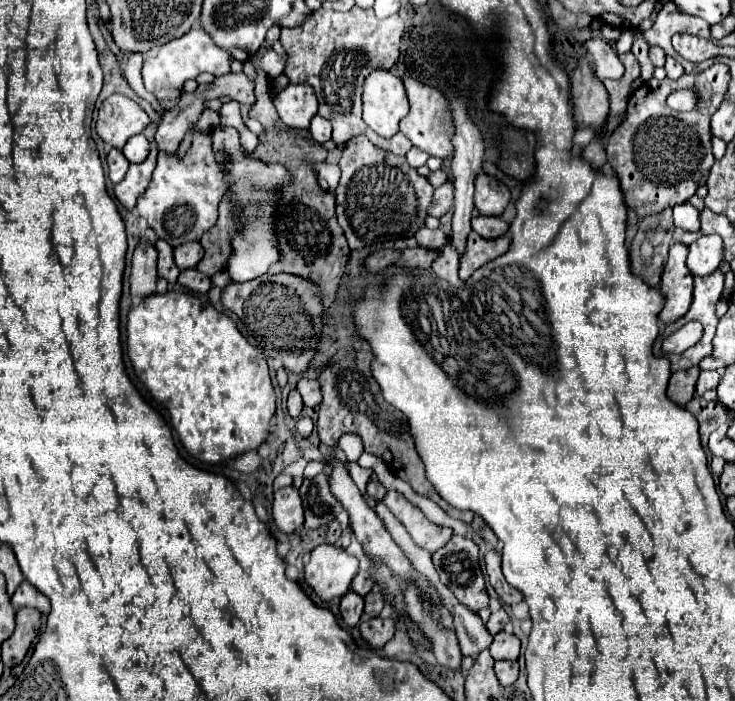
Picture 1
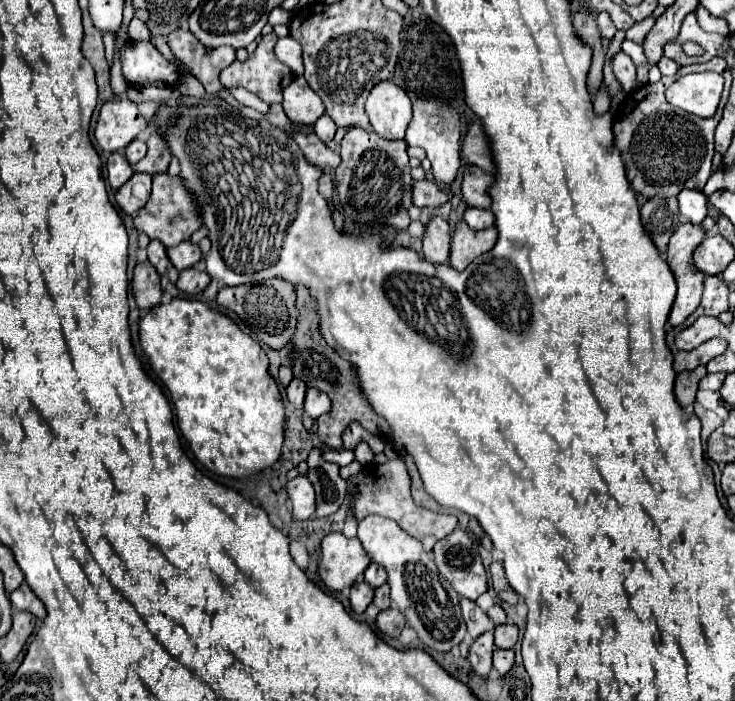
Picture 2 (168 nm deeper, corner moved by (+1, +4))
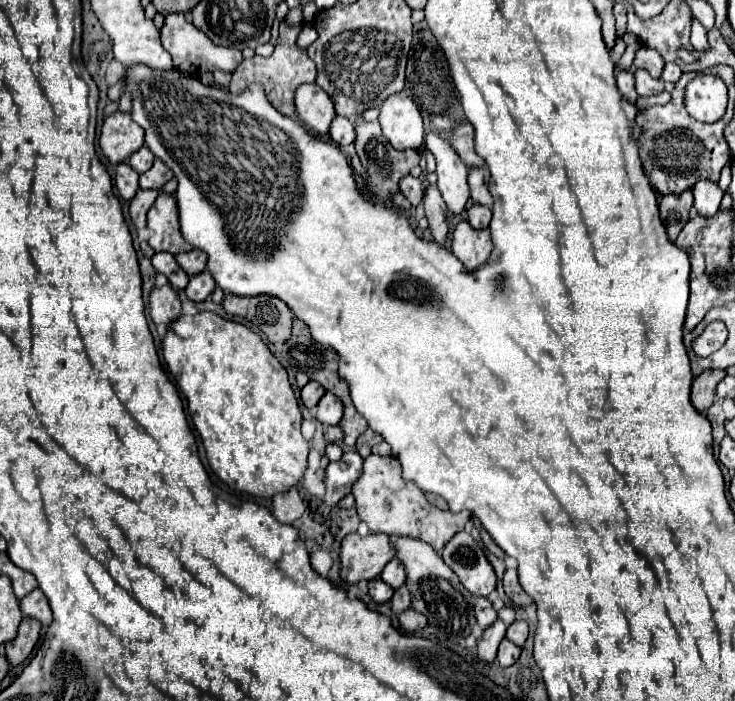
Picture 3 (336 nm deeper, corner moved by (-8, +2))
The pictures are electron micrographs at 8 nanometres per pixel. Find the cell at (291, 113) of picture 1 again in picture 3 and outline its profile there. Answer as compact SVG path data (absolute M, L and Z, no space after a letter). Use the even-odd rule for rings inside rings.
M304 84L296 92L296 114L318 136L326 136L336 116L330 96L316 84Z

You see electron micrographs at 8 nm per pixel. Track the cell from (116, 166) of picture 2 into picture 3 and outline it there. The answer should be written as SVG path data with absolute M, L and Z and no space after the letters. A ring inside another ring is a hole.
M126 162L118 164L118 168L116 168L116 188L118 188L118 192L124 200L132 200L134 194L138 192L138 178L140 176Z

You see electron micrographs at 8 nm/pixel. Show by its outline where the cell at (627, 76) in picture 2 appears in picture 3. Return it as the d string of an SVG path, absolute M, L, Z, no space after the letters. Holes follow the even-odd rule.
M636 70L636 92L638 96L654 96L664 92L664 80L656 80L652 78L648 72Z

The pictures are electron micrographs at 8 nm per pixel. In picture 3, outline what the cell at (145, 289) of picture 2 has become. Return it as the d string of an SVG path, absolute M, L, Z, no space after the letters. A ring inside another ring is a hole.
M170 284L154 288L150 294L150 318L154 324L172 324L180 316L180 300Z

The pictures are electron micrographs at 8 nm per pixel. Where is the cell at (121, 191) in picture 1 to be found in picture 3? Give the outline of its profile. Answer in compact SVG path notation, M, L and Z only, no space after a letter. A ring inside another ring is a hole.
M138 190L138 194L130 202L130 218L138 230L146 226L146 212L154 204L156 196L158 196L156 190Z

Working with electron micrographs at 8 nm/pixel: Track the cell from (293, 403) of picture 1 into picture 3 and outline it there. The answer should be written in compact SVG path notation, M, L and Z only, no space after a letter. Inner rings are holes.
M308 382L304 388L302 388L302 402L304 402L304 406L308 408L308 410L312 410L318 402L320 402L320 398L324 396L324 388L318 384L318 382Z

